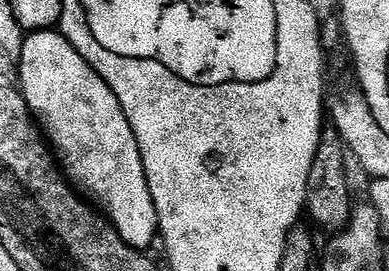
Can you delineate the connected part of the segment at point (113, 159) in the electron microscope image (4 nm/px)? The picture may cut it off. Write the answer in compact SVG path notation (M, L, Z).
M59 31L29 32L18 58L18 69L19 65L18 88L24 94L33 118L50 142L65 178L111 221L130 248L151 250L152 240L155 242L158 237L154 199L150 195L142 155L138 151L138 139L134 139L134 131L114 91L110 91L107 83L89 67L85 57Z

